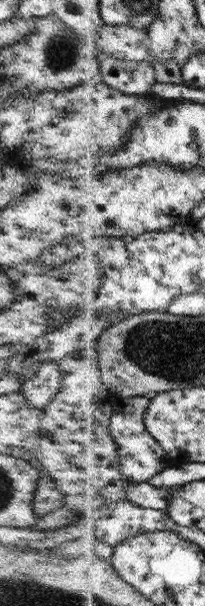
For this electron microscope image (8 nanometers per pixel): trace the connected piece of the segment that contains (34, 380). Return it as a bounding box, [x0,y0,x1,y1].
[21,361,62,409]

